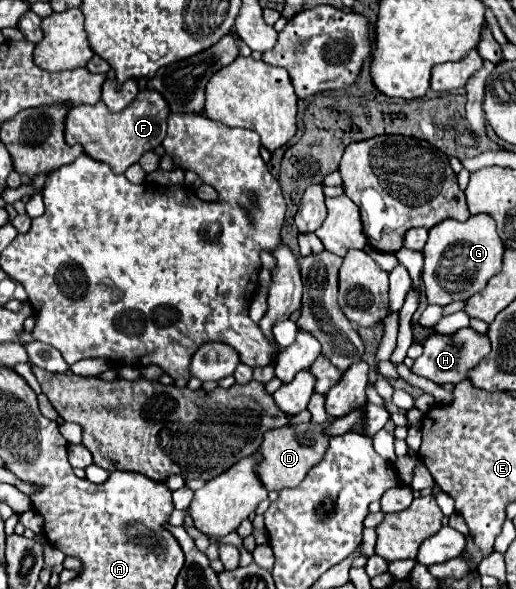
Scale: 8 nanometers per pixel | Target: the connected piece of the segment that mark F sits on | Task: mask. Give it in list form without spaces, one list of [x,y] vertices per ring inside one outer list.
[[[145,89],[139,91],[135,101],[119,113],[107,111],[101,101],[95,105],[73,107],[71,111],[67,111],[65,117],[65,141],[69,145],[79,143],[85,155],[89,155],[91,159],[107,163],[115,173],[125,173],[125,169],[137,163],[145,151],[153,151],[163,143],[167,131],[167,117],[169,111],[165,99],[157,91]]]

